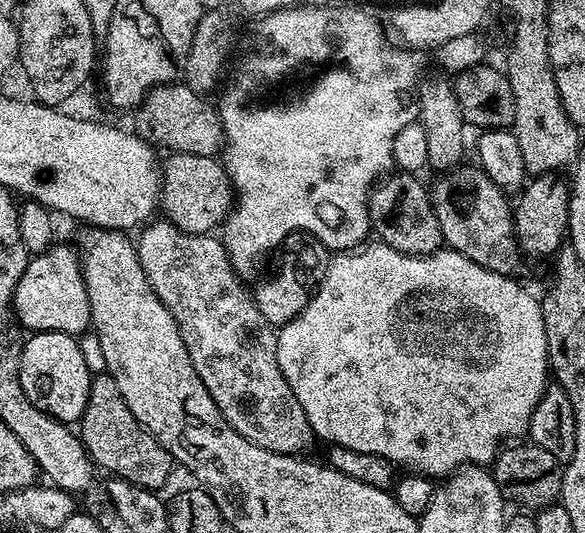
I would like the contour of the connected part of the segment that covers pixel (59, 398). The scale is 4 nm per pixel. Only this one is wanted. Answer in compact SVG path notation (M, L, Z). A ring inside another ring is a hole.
M32 333L20 346L20 386L32 405L37 405L44 413L49 413L55 421L79 422L86 411L90 399L93 373L82 360L79 340L70 333Z

